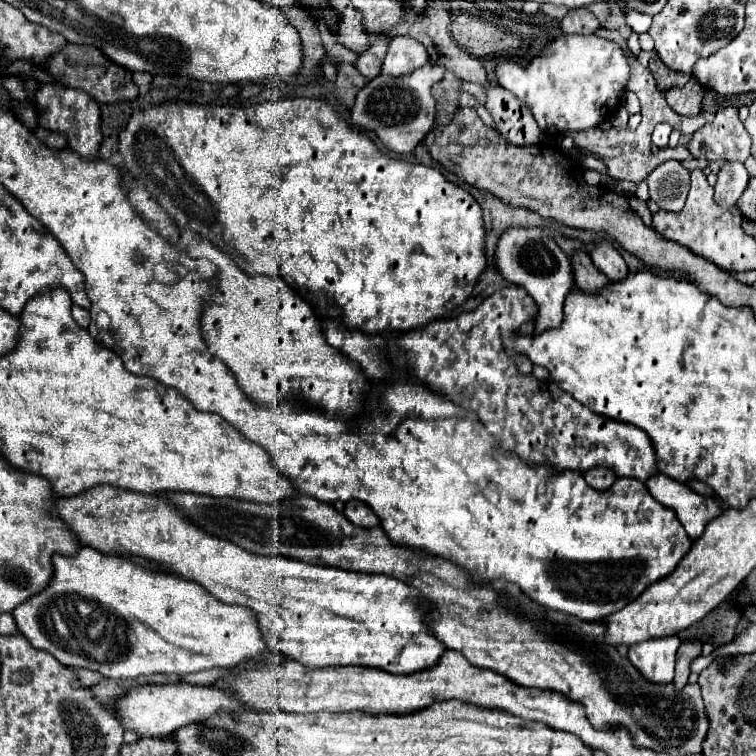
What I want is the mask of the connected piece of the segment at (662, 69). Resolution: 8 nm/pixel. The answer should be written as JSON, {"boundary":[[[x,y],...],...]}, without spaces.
{"boundary":[[[657,55],[651,57],[649,69],[651,69],[651,73],[653,73],[653,77],[655,77],[655,81],[657,81],[657,85],[659,85],[659,89],[661,89],[663,93],[669,91],[671,87],[685,85],[685,83],[691,79],[689,73],[675,73],[675,71],[669,69],[667,65],[663,65],[663,61],[661,61]]]}

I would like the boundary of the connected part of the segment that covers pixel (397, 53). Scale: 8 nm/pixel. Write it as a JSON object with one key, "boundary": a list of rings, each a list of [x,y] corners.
{"boundary":[[[395,37],[389,41],[389,51],[383,61],[383,73],[399,77],[429,63],[427,49],[411,37]]]}

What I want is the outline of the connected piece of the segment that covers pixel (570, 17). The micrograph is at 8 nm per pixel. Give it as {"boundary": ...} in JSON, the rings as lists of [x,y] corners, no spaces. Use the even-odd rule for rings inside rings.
{"boundary":[[[589,9],[569,11],[561,21],[561,29],[565,33],[595,33],[599,29],[599,21]]]}

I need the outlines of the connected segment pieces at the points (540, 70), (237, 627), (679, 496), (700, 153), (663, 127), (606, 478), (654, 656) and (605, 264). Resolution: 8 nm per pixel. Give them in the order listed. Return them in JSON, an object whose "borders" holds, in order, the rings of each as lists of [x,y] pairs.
{"borders":[[[[563,35],[545,47],[541,57],[535,57],[527,67],[519,63],[499,63],[497,81],[503,89],[515,93],[531,111],[539,127],[549,127],[549,133],[569,133],[577,129],[597,127],[609,111],[621,103],[625,93],[625,79],[629,79],[629,57],[613,43],[599,39],[597,35]]],[[[81,547],[81,549],[77,551],[77,555],[73,555],[73,557],[53,555],[53,577],[51,577],[49,585],[47,585],[43,591],[39,591],[39,593],[35,593],[33,597],[29,597],[27,601],[23,601],[19,607],[15,607],[13,619],[15,619],[15,625],[17,625],[19,633],[23,633],[33,647],[51,653],[59,663],[69,665],[69,667],[93,669],[93,671],[99,671],[101,675],[113,677],[113,679],[129,679],[129,677],[155,675],[155,673],[165,673],[165,675],[169,675],[169,677],[175,677],[175,675],[195,673],[195,671],[213,669],[213,667],[235,667],[235,665],[243,663],[245,659],[259,657],[261,653],[267,651],[267,647],[265,647],[265,643],[263,643],[263,637],[259,635],[259,627],[257,627],[257,623],[255,623],[255,615],[251,613],[251,609],[239,607],[239,605],[219,603],[215,597],[211,597],[211,595],[209,595],[203,587],[199,587],[197,583],[193,585],[191,581],[179,579],[179,577],[169,575],[169,573],[143,569],[143,567],[135,565],[133,561],[129,563],[127,559],[121,559],[121,557],[103,555],[101,551],[95,551],[93,547]]],[[[657,473],[647,479],[645,487],[663,507],[669,507],[675,513],[675,517],[681,521],[693,541],[699,539],[707,523],[721,513],[717,499],[703,497],[691,491],[689,485],[679,483],[675,479],[667,479],[667,475],[663,473]]],[[[725,107],[717,111],[715,119],[693,135],[689,151],[693,157],[705,157],[707,161],[745,161],[751,151],[751,137],[747,135],[737,109]]],[[[659,123],[659,125],[655,127],[655,131],[653,131],[653,143],[655,143],[657,147],[665,147],[667,141],[669,141],[671,131],[673,131],[673,127],[671,127],[669,123]]],[[[591,467],[591,469],[583,471],[583,477],[585,477],[587,485],[597,489],[597,491],[605,491],[617,479],[617,475],[611,469],[607,469],[607,467]]],[[[677,635],[671,639],[653,639],[651,643],[633,643],[629,645],[631,663],[647,675],[653,683],[667,683],[673,679],[675,671],[675,653],[681,641]]],[[[597,241],[593,251],[591,251],[591,259],[595,263],[595,267],[607,275],[609,281],[619,281],[623,279],[623,275],[627,275],[627,263],[625,259],[619,255],[619,251],[607,243],[607,241]]]]}

